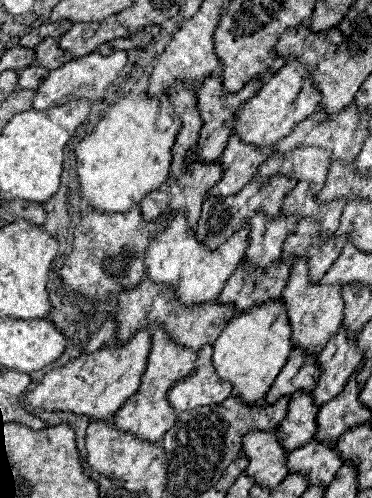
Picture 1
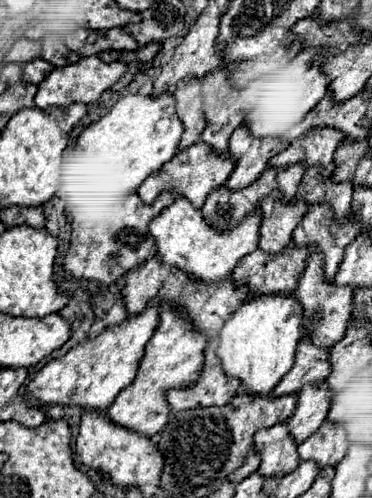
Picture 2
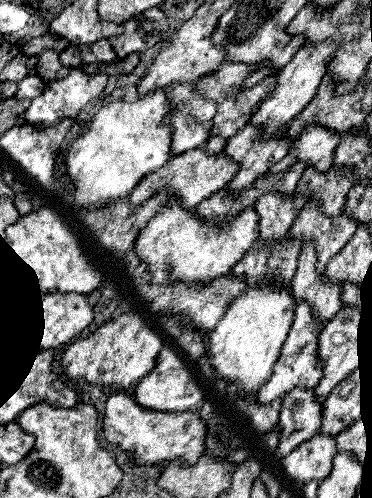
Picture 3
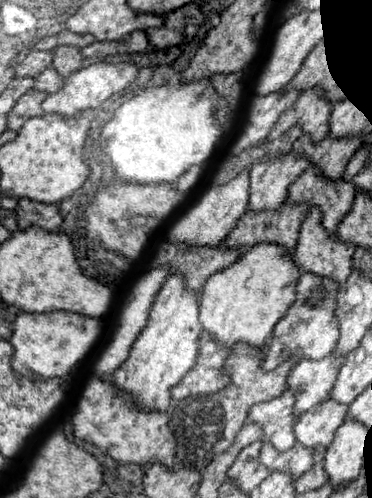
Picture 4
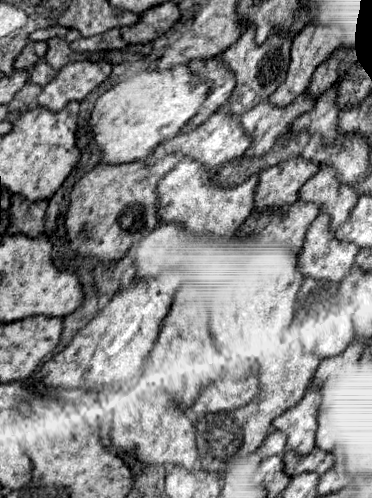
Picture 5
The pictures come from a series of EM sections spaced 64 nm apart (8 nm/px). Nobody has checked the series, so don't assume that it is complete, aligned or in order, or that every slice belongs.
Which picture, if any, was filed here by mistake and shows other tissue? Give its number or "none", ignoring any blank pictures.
none

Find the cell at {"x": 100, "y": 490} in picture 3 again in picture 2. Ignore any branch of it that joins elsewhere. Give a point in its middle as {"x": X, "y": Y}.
{"x": 41, "y": 481}

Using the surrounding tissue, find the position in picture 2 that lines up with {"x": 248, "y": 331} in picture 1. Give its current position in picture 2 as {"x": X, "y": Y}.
{"x": 255, "y": 330}

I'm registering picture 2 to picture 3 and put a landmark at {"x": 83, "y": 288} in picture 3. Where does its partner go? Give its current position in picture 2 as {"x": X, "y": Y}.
{"x": 60, "y": 305}

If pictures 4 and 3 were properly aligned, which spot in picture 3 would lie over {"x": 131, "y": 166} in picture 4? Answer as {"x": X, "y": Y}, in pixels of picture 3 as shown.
{"x": 100, "y": 174}

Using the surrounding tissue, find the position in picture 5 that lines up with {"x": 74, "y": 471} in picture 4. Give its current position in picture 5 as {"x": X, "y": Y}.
{"x": 104, "y": 483}

